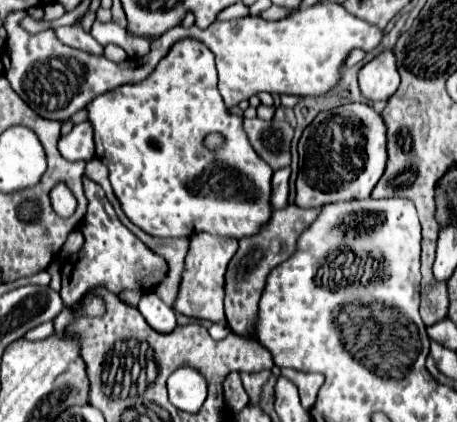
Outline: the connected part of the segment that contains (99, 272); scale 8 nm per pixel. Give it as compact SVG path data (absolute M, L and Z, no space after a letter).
M84 179L84 195L88 199L88 213L80 223L80 231L84 235L84 245L76 255L70 255L62 265L62 301L64 305L78 303L90 289L106 287L108 291L120 293L122 289L152 289L158 279L162 279L162 271L166 271L166 263L152 255L148 247L140 239L136 239L116 217L110 201L106 199L100 185L90 179Z

